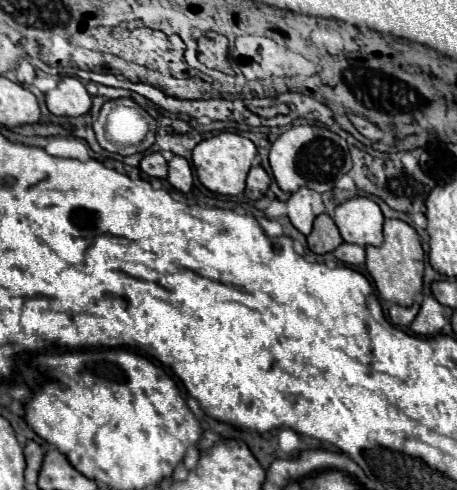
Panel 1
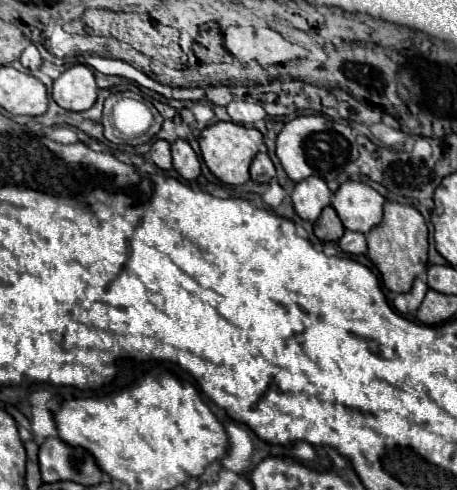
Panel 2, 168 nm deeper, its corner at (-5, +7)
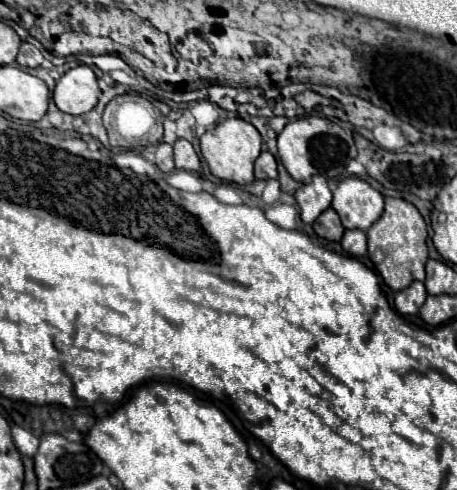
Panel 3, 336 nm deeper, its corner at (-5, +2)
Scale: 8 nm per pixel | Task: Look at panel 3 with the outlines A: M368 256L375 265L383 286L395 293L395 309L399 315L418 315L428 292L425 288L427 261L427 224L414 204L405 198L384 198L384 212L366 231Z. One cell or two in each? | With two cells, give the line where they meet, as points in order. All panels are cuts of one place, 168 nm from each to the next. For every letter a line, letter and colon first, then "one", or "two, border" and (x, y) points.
A: two, border (423, 281), (415, 279), (395, 293)

